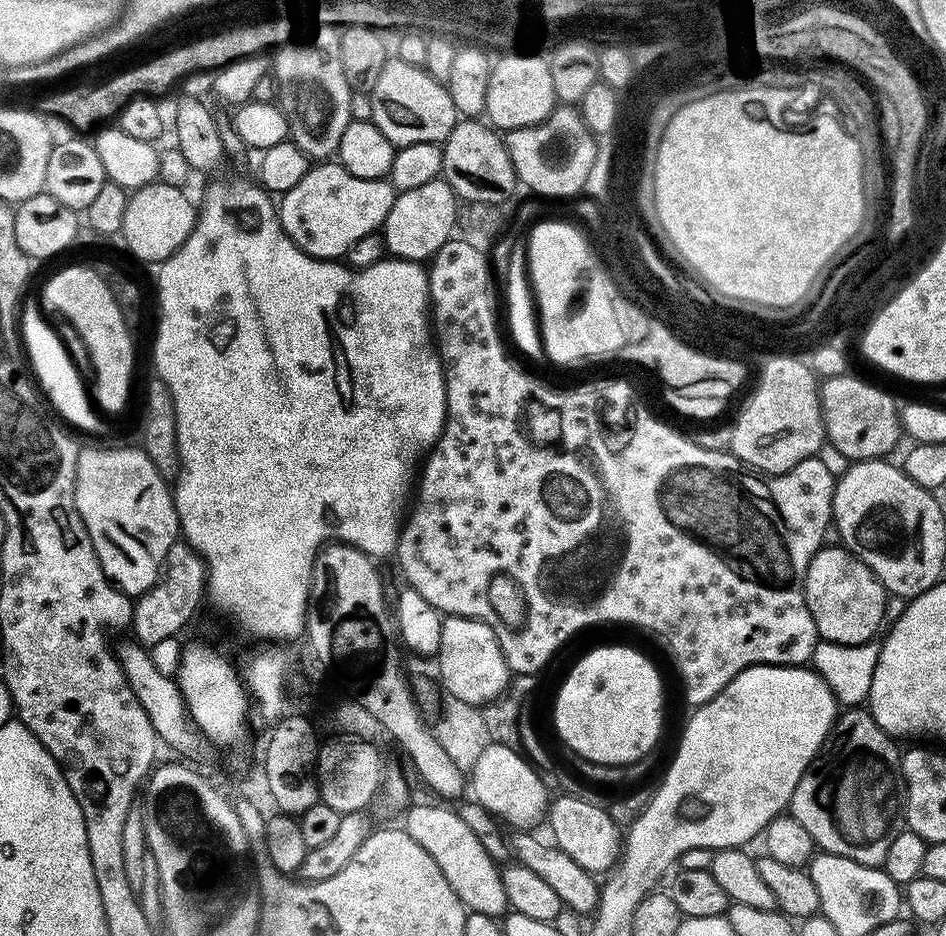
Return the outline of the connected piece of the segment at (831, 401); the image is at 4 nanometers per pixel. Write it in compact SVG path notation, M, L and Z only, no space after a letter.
M845 374L825 379L819 385L820 413L827 443L833 444L849 462L887 457L902 437L901 409L891 391L869 387L867 379Z

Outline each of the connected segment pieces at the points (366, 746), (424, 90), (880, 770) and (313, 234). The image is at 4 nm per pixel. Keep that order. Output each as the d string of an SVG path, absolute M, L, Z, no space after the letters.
M341 735L340 740L321 743L316 758L319 803L331 806L339 812L363 812L368 803L377 799L380 790L382 763L377 745L370 741Z
M389 58L378 74L370 93L373 124L386 134L396 148L414 146L418 142L440 144L445 141L458 121L458 113L447 87L436 81L423 67L412 65L397 58Z
M849 707L836 717L823 748L802 774L787 805L787 811L810 834L820 852L838 854L871 868L883 865L886 850L890 850L890 842L894 842L898 831L896 823L902 820L902 752L896 749L896 744L897 741L878 726L871 711L863 707Z
M320 162L289 192L278 200L278 215L284 233L307 256L318 260L339 261L366 234L377 231L390 214L397 191L387 179L367 180L354 178L338 162Z

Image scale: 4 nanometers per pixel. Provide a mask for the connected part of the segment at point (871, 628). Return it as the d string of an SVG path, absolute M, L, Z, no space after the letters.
M822 546L804 575L804 601L820 640L830 644L866 644L884 620L886 593L878 578L843 546Z

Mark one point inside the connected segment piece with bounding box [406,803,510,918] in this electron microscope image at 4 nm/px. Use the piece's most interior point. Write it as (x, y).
(457, 848)

